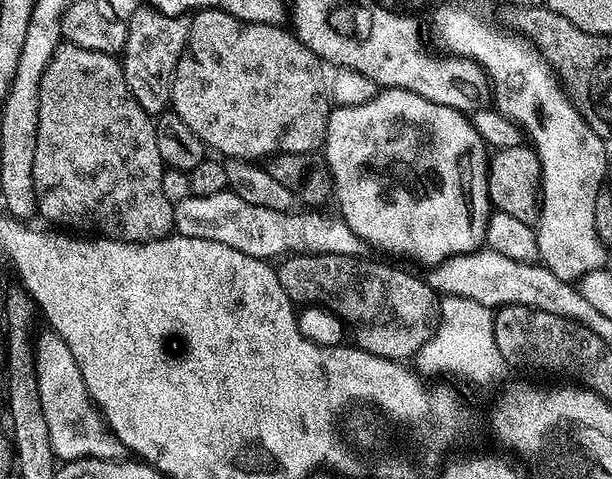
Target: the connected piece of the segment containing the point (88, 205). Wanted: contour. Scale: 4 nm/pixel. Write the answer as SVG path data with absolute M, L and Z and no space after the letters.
M60 42L53 58L49 58L49 66L41 78L41 106L37 122L37 154L33 154L33 182L35 183L35 207L38 215L48 220L48 225L70 230L75 234L90 234L104 240L120 240L126 244L148 244L154 240L164 240L172 235L175 227L175 206L161 194L161 178L165 165L161 153L157 150L157 134L152 113L139 105L137 98L129 90L125 82L122 63L115 56L97 50L85 50L76 44Z

